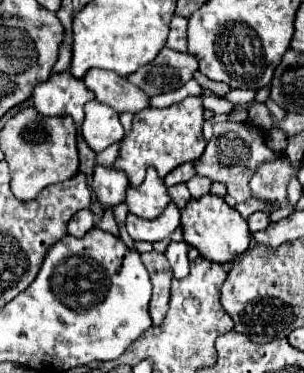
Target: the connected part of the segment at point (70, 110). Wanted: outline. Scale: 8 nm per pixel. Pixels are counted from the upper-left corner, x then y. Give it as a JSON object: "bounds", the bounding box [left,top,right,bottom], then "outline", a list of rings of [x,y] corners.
{"bounds":[33,71,95,125],"outline":[[[69,71],[53,73],[47,81],[37,83],[33,89],[33,105],[41,115],[69,115],[79,125],[83,121],[83,107],[95,99],[81,79],[75,79]]]}

